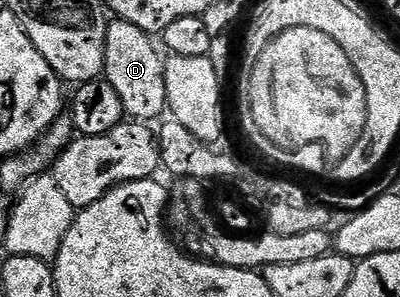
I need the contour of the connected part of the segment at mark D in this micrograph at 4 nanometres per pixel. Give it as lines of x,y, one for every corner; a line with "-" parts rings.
113,19
107,27
104,80
109,81
119,94
119,99
123,99
126,118
142,123
156,122
162,116
160,113
166,112
169,104
165,61
157,54
153,41
154,38
135,27
135,23

